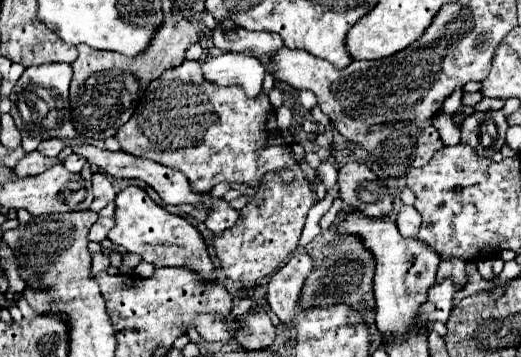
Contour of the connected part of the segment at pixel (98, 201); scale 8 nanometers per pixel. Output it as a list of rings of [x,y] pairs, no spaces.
[[[96,172],[92,176],[92,188],[94,188],[94,200],[92,200],[92,210],[98,212],[102,210],[106,204],[114,202],[116,198],[116,188],[112,186],[112,180],[104,174],[104,172]]]

